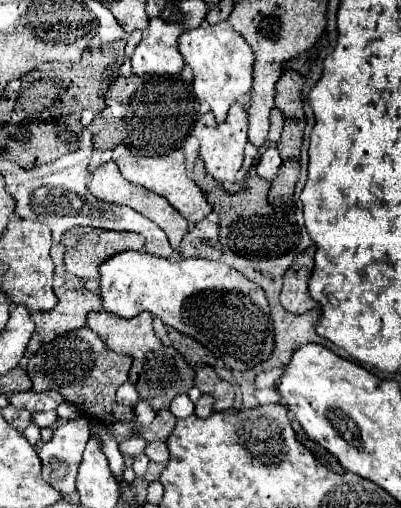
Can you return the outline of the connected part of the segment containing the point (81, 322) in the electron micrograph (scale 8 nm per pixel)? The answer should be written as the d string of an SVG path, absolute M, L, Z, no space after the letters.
M69 278L63 286L55 288L57 306L47 312L33 312L31 318L35 320L35 332L29 340L27 352L35 354L41 344L69 332L85 326L87 314L91 310L101 310L101 298L93 292L89 292L81 278Z

